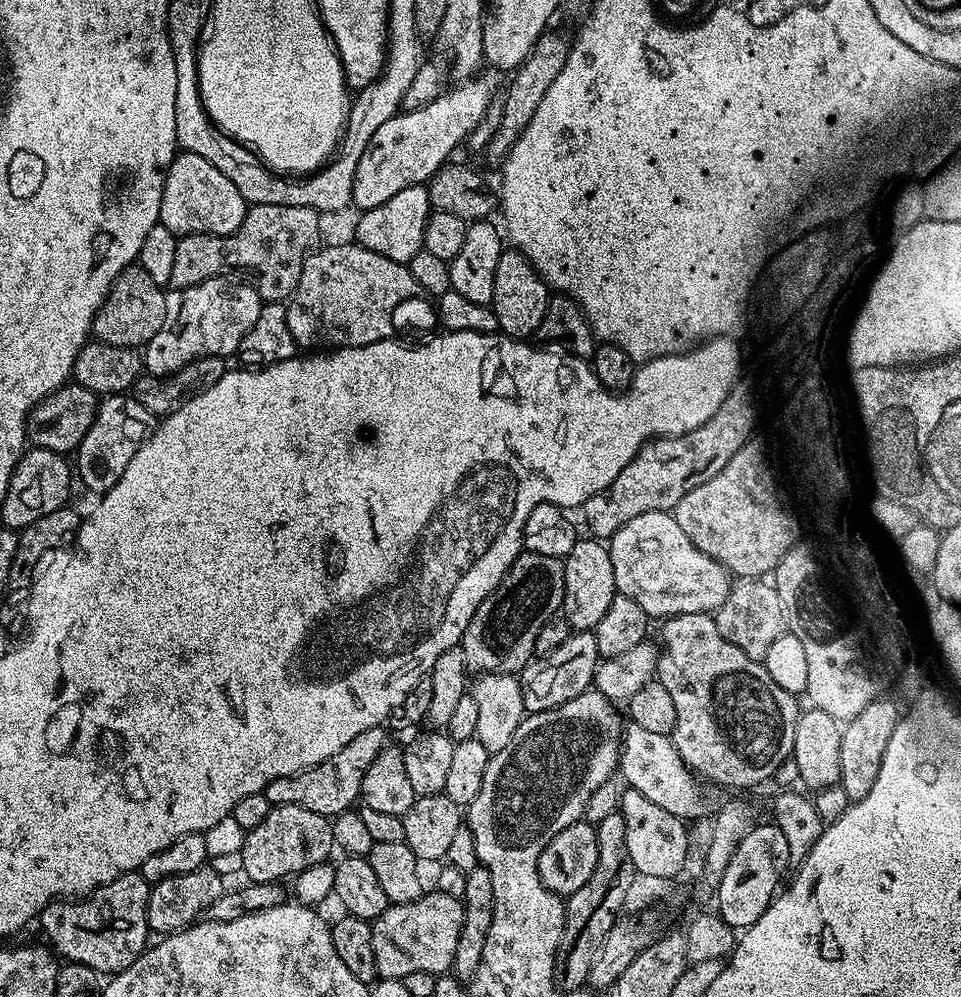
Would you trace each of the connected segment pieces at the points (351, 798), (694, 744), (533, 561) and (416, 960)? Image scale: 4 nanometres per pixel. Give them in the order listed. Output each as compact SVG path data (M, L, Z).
M383 727L362 730L351 742L346 742L338 754L330 754L326 762L318 762L306 770L296 772L293 776L274 778L263 790L264 797L272 806L302 806L302 810L314 810L314 814L322 814L329 818L340 816L349 811L360 800L360 787L366 770L370 770L370 762L386 747Z
M709 613L671 616L659 626L661 648L658 648L654 676L674 706L676 721L670 733L672 747L701 781L709 780L720 788L752 788L762 783L775 770L776 755L780 752L777 697L759 679L756 681L746 669L740 668L741 657L718 634L715 619Z
M521 551L504 573L504 577L498 582L496 589L476 607L475 614L466 626L462 641L465 669L472 671L473 668L473 673L476 674L485 672L519 674L528 661L533 659L532 643L536 640L536 631L539 630L540 623L544 620L544 611L547 610L548 603L557 599L561 587L562 564L557 557Z
M440 891L425 892L414 902L389 904L388 909L380 917L371 921L377 977L403 981L406 974L418 974L419 972L447 973L452 966L454 949L458 946L463 909L463 903L459 899L447 896Z

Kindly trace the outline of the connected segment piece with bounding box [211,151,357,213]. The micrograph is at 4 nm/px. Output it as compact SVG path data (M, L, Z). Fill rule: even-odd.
M355 151L348 152L344 156L344 168L324 168L312 176L312 188L304 184L291 184L280 176L275 176L268 168L255 164L252 160L227 160L224 156L211 157L212 164L238 186L238 194L249 205L265 204L266 206L306 206L313 208L315 212L341 211L343 207L352 204L352 186L354 182L354 170L356 169Z

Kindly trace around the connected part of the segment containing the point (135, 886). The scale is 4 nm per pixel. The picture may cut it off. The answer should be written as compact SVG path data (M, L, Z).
M138 870L123 872L114 882L102 885L83 898L50 901L40 910L38 925L57 957L81 963L99 974L115 974L130 967L149 947L149 891L146 878L142 878Z

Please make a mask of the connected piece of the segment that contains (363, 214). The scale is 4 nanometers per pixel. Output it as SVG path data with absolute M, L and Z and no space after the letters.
M424 184L406 186L406 190L398 190L394 198L382 202L382 206L365 208L360 212L355 243L366 250L374 250L374 254L382 254L382 258L390 258L399 264L408 264L414 254L421 252L424 246L424 230L430 215L428 189Z

